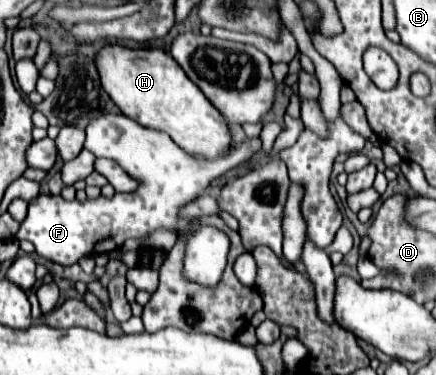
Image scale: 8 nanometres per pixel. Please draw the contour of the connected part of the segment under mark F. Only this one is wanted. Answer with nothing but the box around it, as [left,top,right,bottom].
[17,113,261,265]

